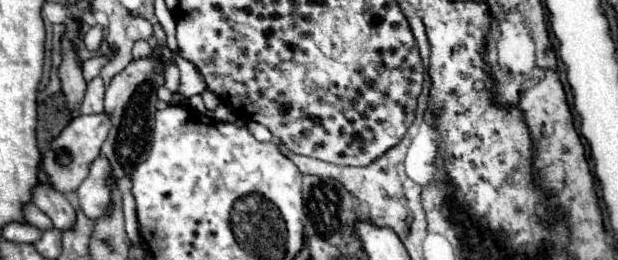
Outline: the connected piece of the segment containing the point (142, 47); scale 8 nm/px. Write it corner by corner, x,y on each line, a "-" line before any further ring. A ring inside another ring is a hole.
147,40
135,42
135,46
133,46
133,58
135,60
139,60
139,58
153,58
153,44
147,42

